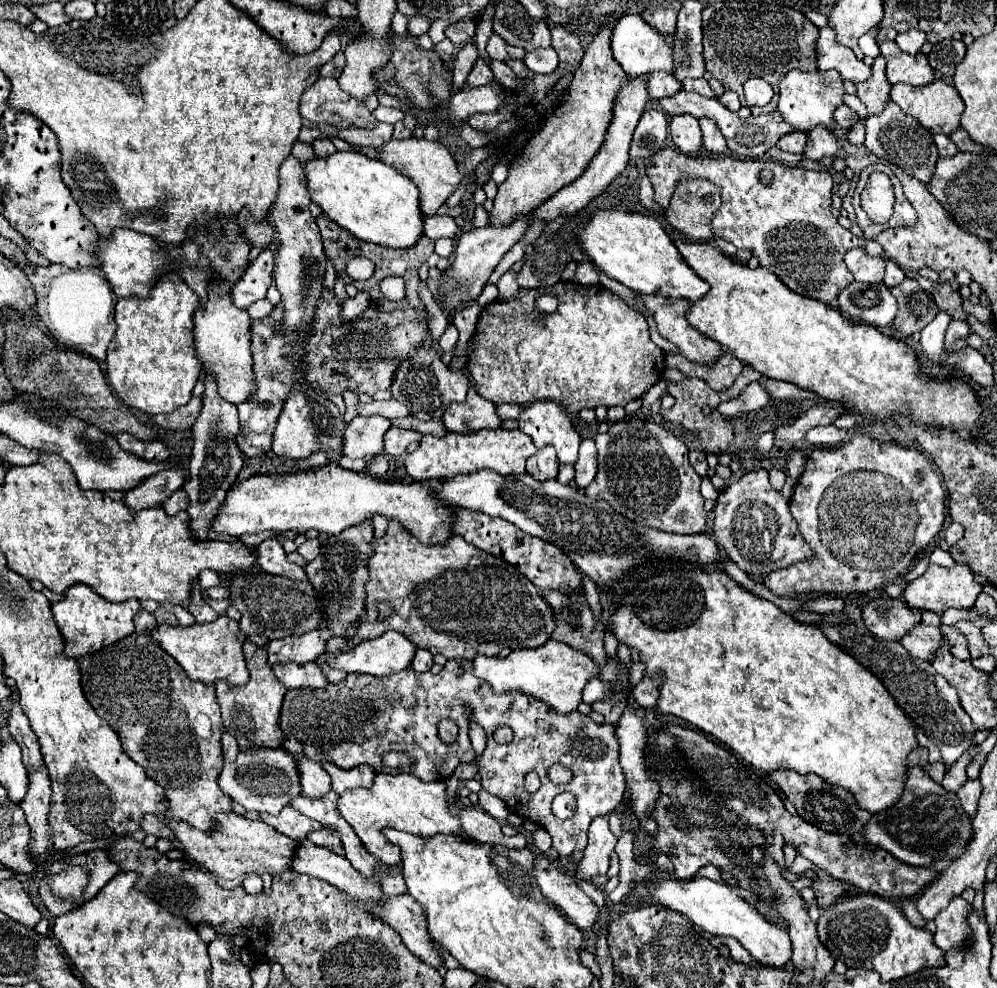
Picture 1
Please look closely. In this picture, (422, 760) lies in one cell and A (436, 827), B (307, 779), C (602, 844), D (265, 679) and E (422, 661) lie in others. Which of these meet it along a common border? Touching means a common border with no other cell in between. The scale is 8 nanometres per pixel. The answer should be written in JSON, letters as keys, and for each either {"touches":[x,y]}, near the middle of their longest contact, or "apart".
{"A":{"touches":[421,779]},"B":{"touches":[308,758]},"C":{"touches":[588,830]},"D":{"touches":[279,719]},"E":{"touches":[418,672]}}

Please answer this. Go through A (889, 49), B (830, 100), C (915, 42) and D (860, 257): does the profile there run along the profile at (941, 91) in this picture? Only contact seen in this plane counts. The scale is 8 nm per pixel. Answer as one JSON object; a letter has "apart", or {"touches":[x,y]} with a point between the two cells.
{"A":{"touches":[913,85]},"B":"apart","C":"apart","D":"apart"}

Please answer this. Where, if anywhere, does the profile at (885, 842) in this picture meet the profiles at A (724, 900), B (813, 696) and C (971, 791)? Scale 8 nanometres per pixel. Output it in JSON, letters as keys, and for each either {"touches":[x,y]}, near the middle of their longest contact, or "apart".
{"A":"apart","B":{"touches":[899,798]},"C":{"touches":[961,805]}}

